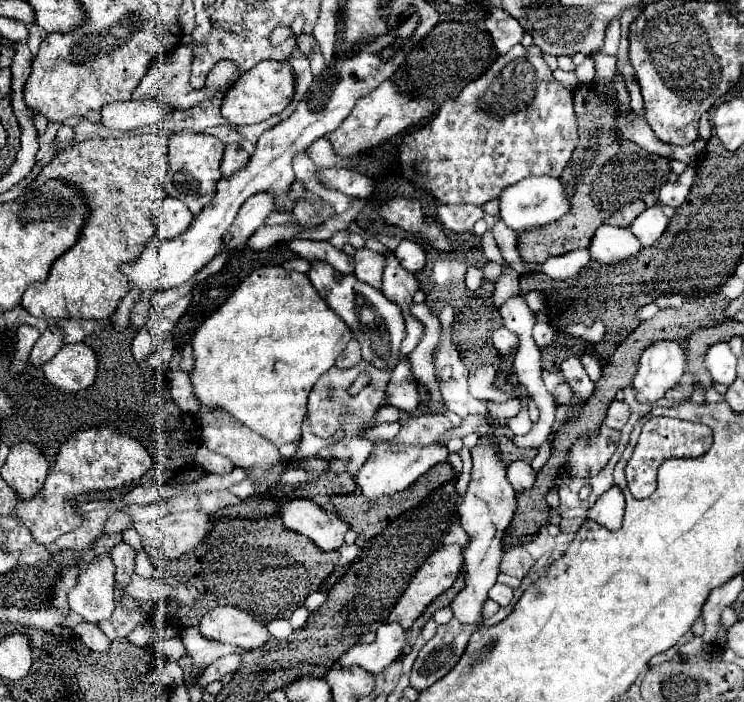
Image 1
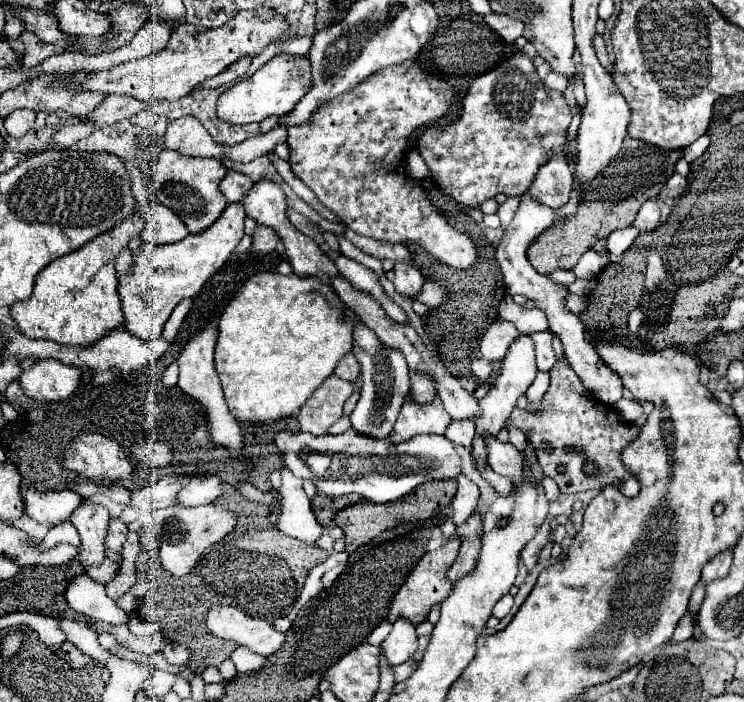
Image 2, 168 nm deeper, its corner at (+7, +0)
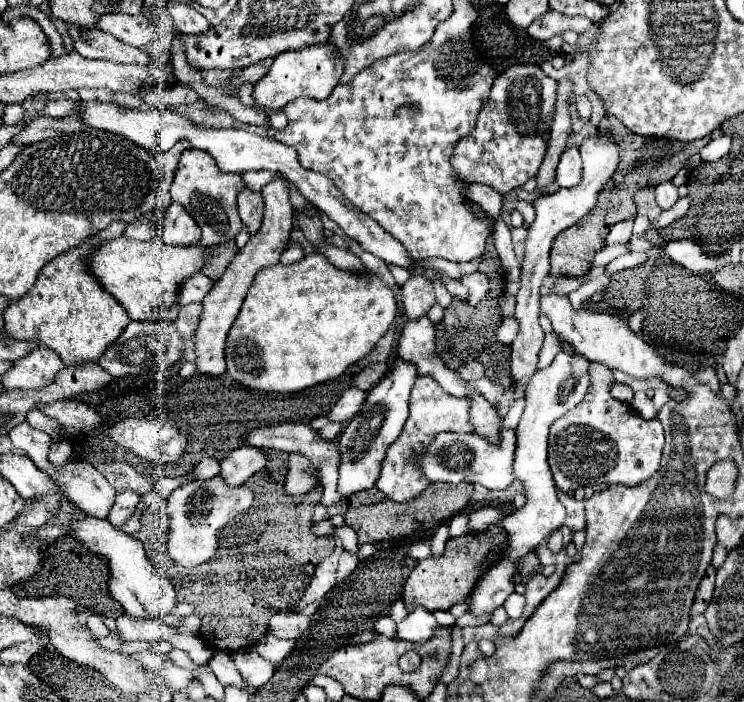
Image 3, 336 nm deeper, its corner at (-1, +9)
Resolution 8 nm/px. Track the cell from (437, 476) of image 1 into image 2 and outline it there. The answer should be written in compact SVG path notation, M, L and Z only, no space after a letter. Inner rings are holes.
M454 479L430 481L426 485L416 487L416 491L412 491L404 499L390 501L386 505L374 505L370 501L360 501L360 503L354 503L354 505L350 505L346 509L340 509L334 515L334 523L346 533L346 537L344 537L346 539L346 551L352 553L362 543L368 543L370 539L374 539L378 533L382 533L386 529L392 529L392 527L396 527L400 523L408 523L412 519L428 519L428 517L436 515L442 507L446 507L452 501L454 495L456 495L456 481Z

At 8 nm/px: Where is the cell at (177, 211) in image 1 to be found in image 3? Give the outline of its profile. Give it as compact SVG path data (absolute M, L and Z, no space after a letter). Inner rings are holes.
M176 202L168 208L164 216L162 240L170 246L194 246L200 242L200 228L192 216Z

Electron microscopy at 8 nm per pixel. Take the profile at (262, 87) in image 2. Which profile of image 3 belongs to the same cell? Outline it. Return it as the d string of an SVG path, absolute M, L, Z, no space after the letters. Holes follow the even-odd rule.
M310 46L308 50L294 50L290 54L280 54L280 58L274 58L274 64L270 72L254 86L254 100L270 110L282 110L288 102L306 96L316 100L326 100L332 90L338 86L340 76L344 72L344 58L338 54L338 70L336 70L336 46Z

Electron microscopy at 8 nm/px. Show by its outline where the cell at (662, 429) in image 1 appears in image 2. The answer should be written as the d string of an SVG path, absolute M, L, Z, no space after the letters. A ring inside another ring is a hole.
M566 359L556 361L550 377L552 381L542 397L540 411L530 413L516 407L510 415L510 423L528 435L526 439L532 443L544 475L552 477L562 493L616 485L626 497L635 497L640 484L624 469L620 451L636 437L638 427L624 423L610 405L600 403L594 395L588 395L588 389L580 383L572 367L568 367Z

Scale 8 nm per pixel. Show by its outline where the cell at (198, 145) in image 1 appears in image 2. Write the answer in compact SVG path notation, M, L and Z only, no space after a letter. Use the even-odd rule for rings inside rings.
M166 149L160 153L160 161L156 165L156 179L160 181L156 199L166 207L170 207L172 211L176 211L180 219L186 223L190 233L196 233L204 227L210 227L228 205L218 189L224 171L226 167L216 157L186 157L178 151Z

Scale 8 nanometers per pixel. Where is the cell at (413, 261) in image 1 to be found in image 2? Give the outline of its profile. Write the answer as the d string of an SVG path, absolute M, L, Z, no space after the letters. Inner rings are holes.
M396 261L394 263L394 273L396 273L396 279L394 279L396 291L406 295L406 297L412 297L424 285L424 277L420 275L420 271L406 261Z

